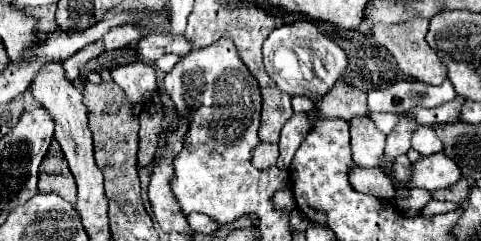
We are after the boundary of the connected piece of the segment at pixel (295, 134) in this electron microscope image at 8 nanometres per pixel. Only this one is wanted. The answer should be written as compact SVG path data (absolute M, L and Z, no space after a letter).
M295 113L295 119L289 119L283 125L281 139L279 139L279 151L281 151L279 161L277 161L279 169L283 169L283 171L289 169L291 157L295 155L295 149L303 141L303 137L309 133L311 125L313 125L313 119L307 113Z

